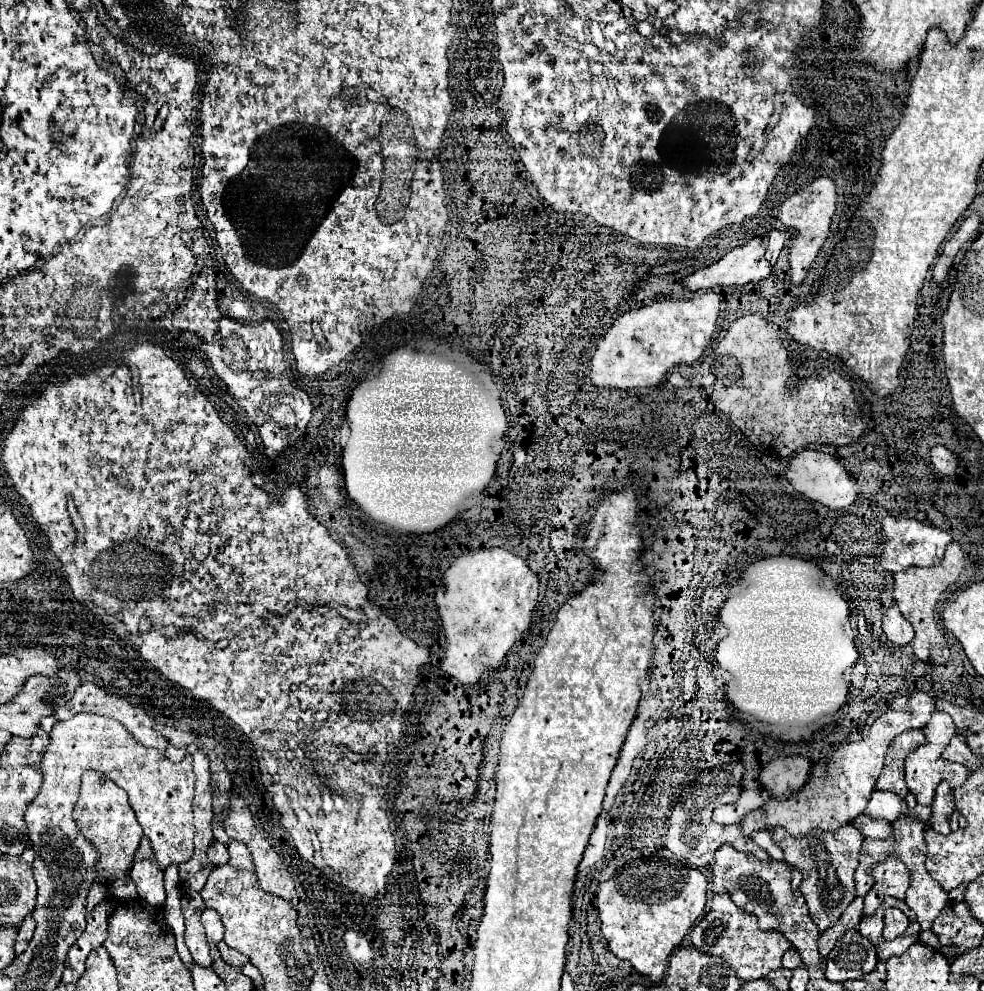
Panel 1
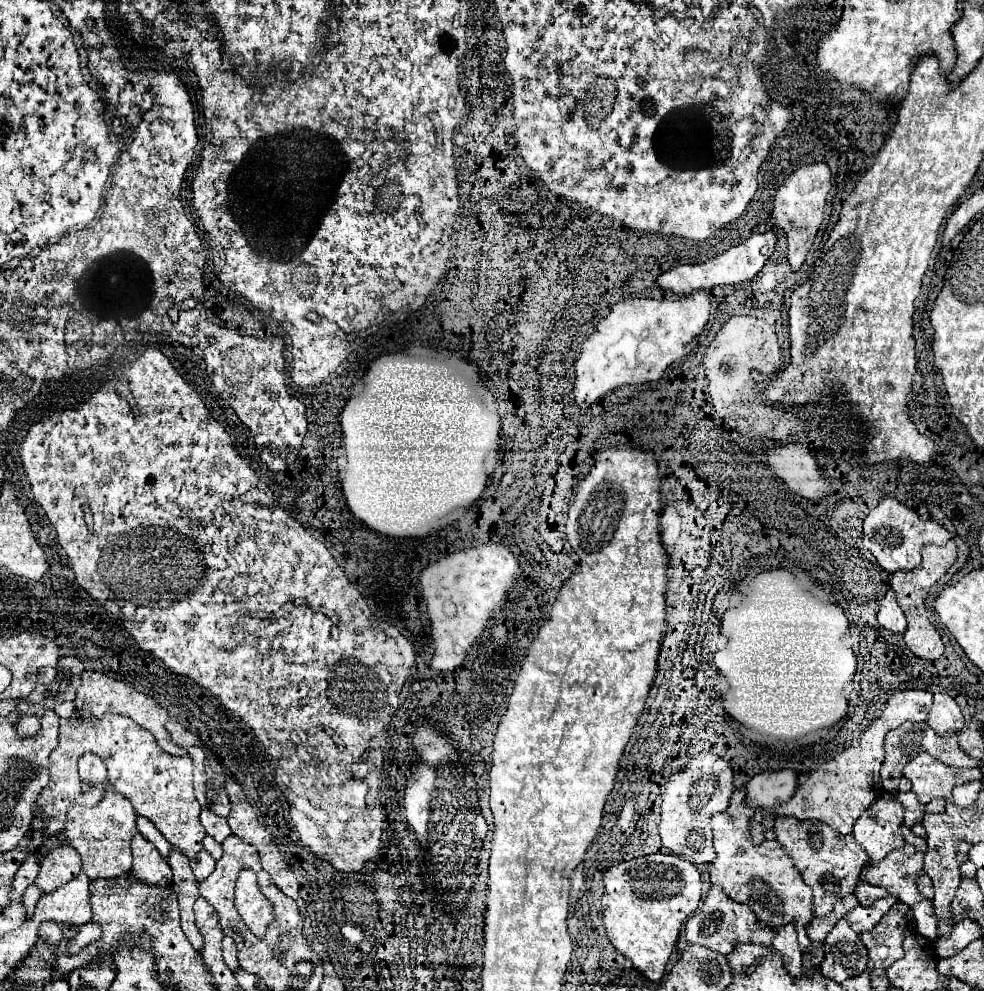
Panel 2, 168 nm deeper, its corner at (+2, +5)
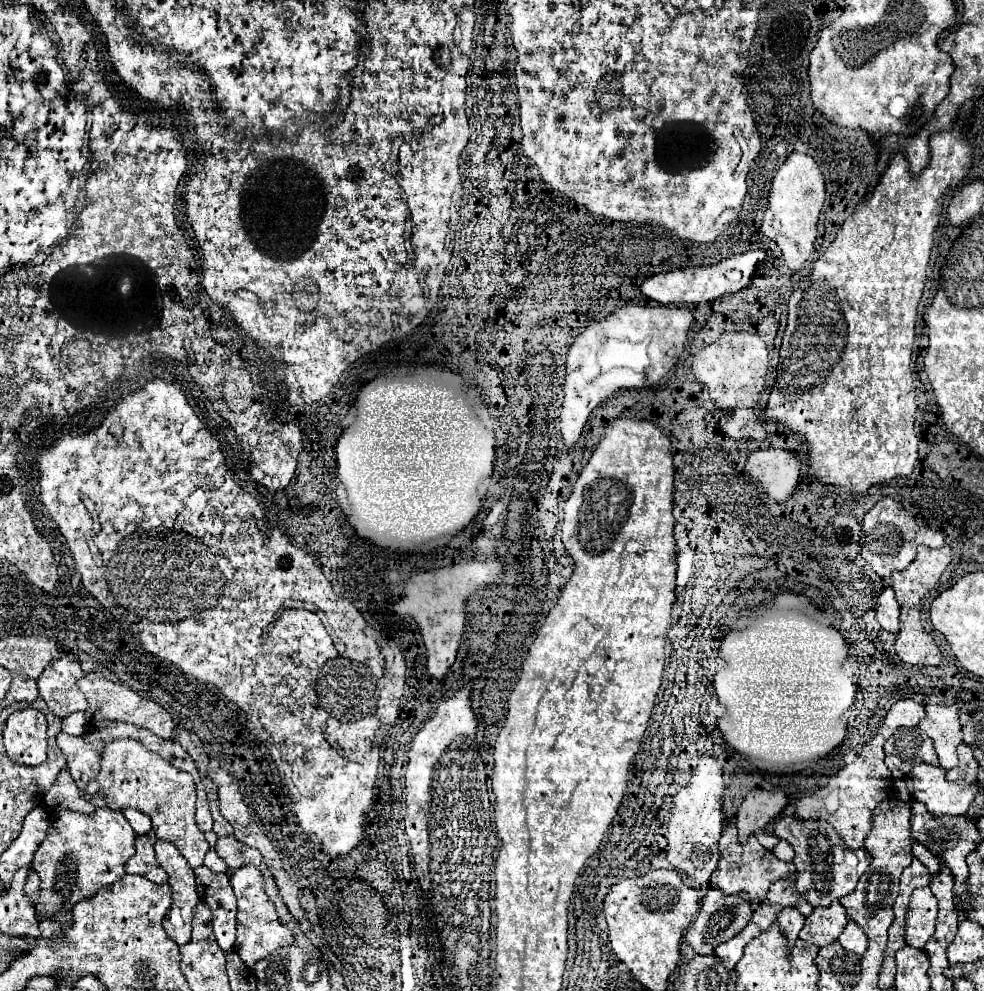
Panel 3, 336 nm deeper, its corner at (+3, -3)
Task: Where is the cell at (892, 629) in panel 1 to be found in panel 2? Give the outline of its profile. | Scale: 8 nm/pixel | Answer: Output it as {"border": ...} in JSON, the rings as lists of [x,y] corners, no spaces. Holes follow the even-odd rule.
{"border":[[[889,589],[885,593],[885,597],[881,597],[881,613],[877,613],[877,621],[881,621],[881,625],[885,625],[885,629],[889,629],[889,633],[903,635],[905,632],[907,628],[905,613],[897,605],[893,589]]]}

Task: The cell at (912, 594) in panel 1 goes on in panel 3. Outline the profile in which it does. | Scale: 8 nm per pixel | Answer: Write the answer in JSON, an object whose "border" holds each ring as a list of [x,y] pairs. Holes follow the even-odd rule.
{"border":[[[948,545],[940,547],[940,549],[920,547],[916,553],[916,559],[908,565],[908,569],[892,573],[892,589],[894,589],[896,601],[900,605],[900,631],[896,633],[896,645],[894,647],[896,647],[898,657],[908,665],[926,667],[926,665],[938,665],[940,663],[940,651],[938,651],[936,643],[934,641],[926,643],[930,637],[920,623],[920,601],[928,591],[932,591],[936,587],[942,571],[950,565],[950,561],[952,561],[952,549]]]}

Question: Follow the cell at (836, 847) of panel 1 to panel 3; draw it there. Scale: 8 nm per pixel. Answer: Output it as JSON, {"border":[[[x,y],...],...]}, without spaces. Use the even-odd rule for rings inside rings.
{"border":[[[782,817],[774,827],[774,835],[794,847],[794,865],[798,875],[796,887],[800,897],[808,899],[812,907],[826,907],[828,903],[842,899],[846,893],[852,893],[860,875],[872,861],[866,849],[846,847],[828,821],[802,821],[794,817]]]}

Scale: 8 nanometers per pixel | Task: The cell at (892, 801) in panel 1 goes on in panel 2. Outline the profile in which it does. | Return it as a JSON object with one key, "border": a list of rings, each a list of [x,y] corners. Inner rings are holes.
{"border":[[[893,791],[893,793],[889,793],[889,795],[895,797],[895,799],[903,805],[903,809],[905,809],[905,819],[903,819],[903,823],[905,823],[907,827],[911,827],[913,823],[919,823],[919,821],[921,821],[921,817],[925,815],[925,805],[917,801],[917,795],[915,795],[913,791],[909,791],[909,793]]]}

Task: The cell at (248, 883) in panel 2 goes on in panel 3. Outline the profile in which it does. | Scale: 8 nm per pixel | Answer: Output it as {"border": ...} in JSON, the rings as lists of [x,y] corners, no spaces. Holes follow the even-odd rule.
{"border":[[[244,865],[244,867],[236,869],[230,877],[230,883],[232,883],[234,895],[238,901],[238,927],[236,927],[234,949],[240,955],[240,959],[244,961],[244,965],[248,969],[254,969],[254,965],[260,959],[268,957],[272,951],[286,947],[286,945],[292,945],[294,935],[286,925],[282,925],[278,921],[276,909],[264,891],[264,877],[254,865]]]}

